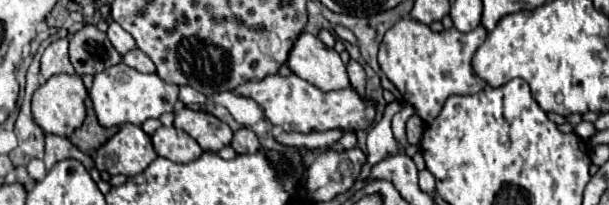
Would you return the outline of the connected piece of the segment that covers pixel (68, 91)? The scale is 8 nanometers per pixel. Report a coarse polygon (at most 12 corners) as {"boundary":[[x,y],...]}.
{"boundary":[[52,75],[34,91],[46,135],[70,137],[84,121],[78,75]]}

